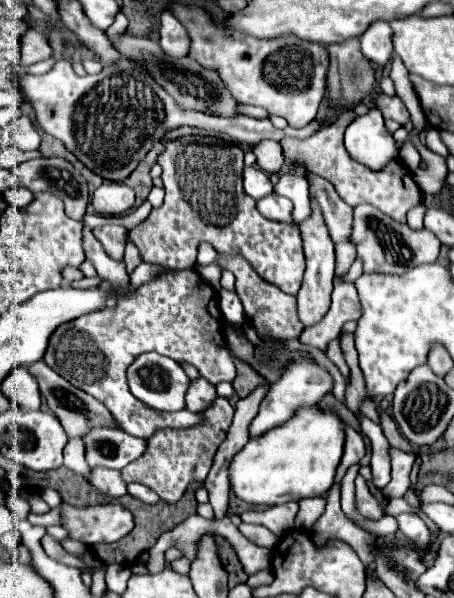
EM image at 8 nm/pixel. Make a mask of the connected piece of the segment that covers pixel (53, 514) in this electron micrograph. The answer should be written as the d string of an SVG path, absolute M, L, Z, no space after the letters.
M60 507L56 509L50 509L46 515L34 515L34 513L28 513L26 517L28 521L32 521L32 525L60 525Z

